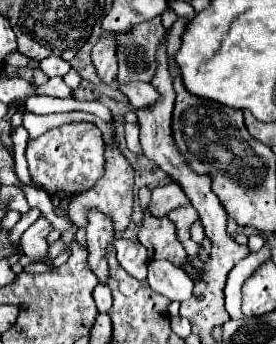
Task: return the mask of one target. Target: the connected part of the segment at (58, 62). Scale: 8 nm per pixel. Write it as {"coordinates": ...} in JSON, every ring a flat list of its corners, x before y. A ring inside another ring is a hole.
{"coordinates":[[46,57,40,63,40,69,48,75,48,77,64,77,70,71,70,63,60,59,60,57]]}

